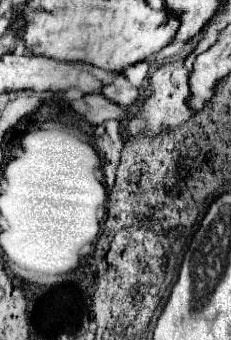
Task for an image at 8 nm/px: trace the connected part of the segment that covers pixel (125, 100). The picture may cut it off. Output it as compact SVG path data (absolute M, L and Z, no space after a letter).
M123 74L113 84L107 84L101 94L107 96L109 100L113 100L113 102L125 106L125 108L131 106L131 104L135 104L139 100L139 88L133 86L129 82L129 78L123 76Z

